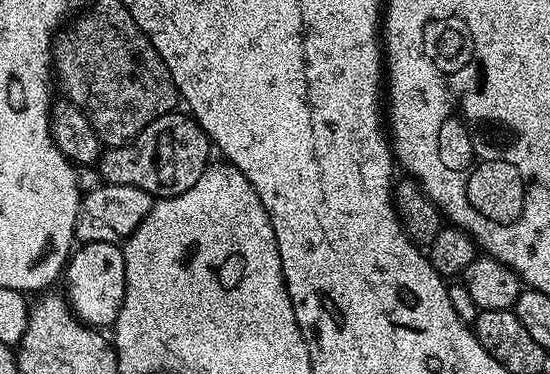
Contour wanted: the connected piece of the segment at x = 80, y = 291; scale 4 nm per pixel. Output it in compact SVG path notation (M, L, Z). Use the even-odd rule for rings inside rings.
M109 242L80 243L72 251L65 269L65 299L76 316L96 330L114 325L125 298L125 258L119 244Z

